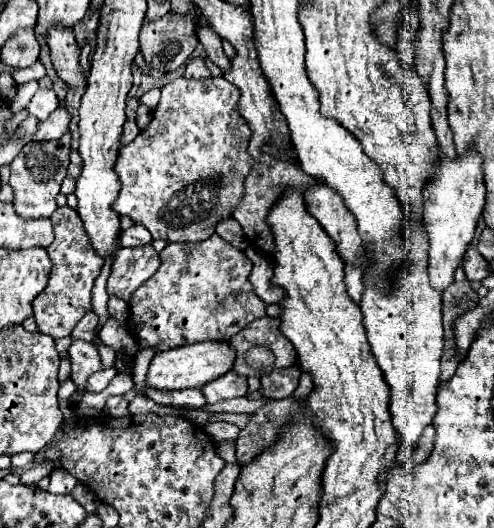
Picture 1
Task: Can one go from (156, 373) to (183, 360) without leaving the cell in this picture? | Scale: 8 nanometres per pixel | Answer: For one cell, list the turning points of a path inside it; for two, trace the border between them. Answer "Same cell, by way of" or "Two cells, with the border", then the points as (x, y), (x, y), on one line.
Same cell, by way of (170, 368)

